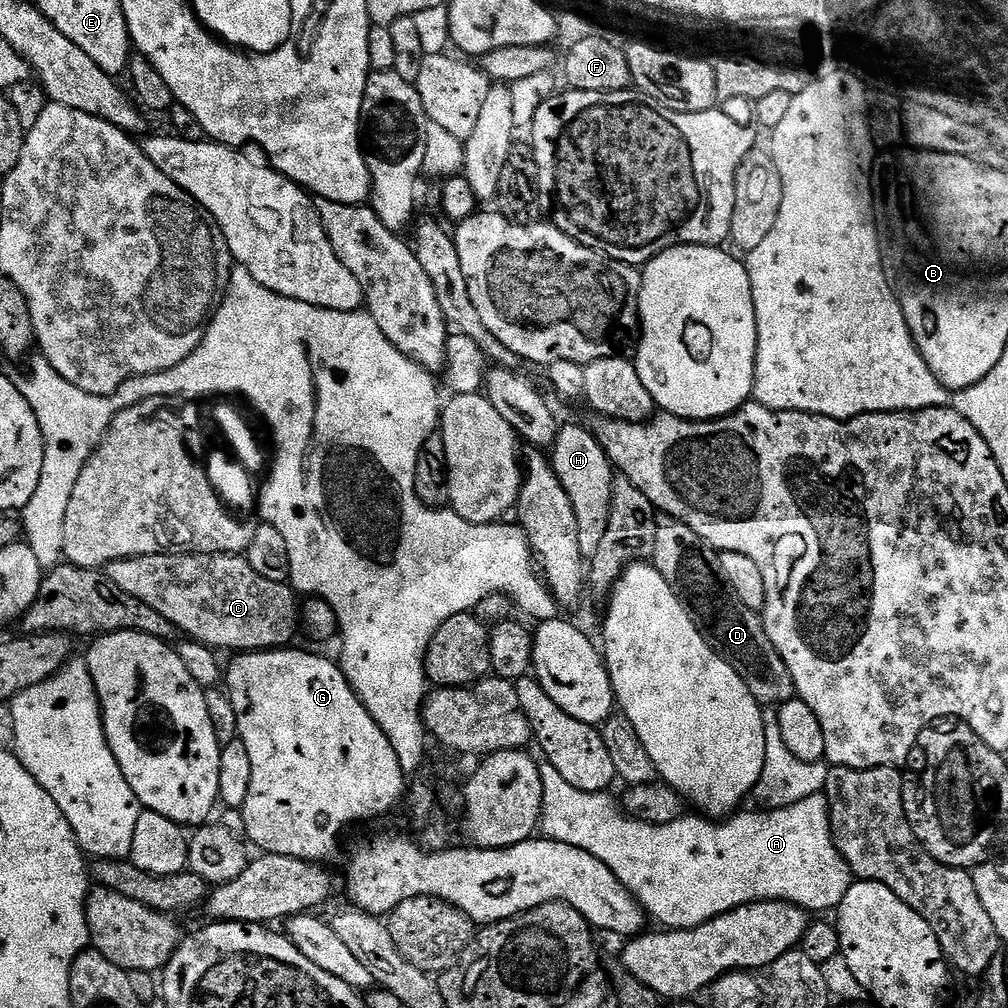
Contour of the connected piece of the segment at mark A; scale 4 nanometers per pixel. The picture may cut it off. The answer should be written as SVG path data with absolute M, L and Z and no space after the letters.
M545 763L540 769L540 777L544 787L544 809L540 812L543 835L547 839L566 842L570 846L578 846L578 850L586 850L590 854L594 854L594 858L598 858L598 862L605 864L618 878L618 882L622 886L626 886L626 890L635 896L637 904L644 909L645 913L651 919L653 916L660 923L657 925L663 926L665 929L690 929L698 927L700 924L708 923L712 919L734 911L738 907L744 907L750 903L758 903L760 900L784 901L796 904L809 914L815 914L815 912L820 912L816 914L828 914L824 912L830 911L831 908L832 911L839 909L842 898L846 898L846 890L850 890L850 886L854 883L850 866L844 861L840 851L837 850L836 843L832 837L832 827L828 817L828 798L824 792L814 794L810 798L802 798L802 802L794 802L794 806L786 806L785 808L755 810L756 812L740 810L727 818L721 819L719 822L713 822L708 818L701 818L696 814L686 814L681 820L675 820L669 824L647 824L641 820L633 820L631 816L621 811L617 801L615 804L608 792L587 792L586 790L578 790L574 786L570 786L570 782L566 782L566 778L562 778L562 774L558 774L558 770L554 770L554 766Z

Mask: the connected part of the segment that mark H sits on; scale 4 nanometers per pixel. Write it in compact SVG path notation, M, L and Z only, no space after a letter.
M566 423L559 429L556 440L550 447L550 463L558 482L562 484L570 506L574 508L574 518L578 520L578 542L580 552L590 558L598 550L598 542L606 535L612 505L612 482L614 469L608 455L602 450L595 436L587 427Z

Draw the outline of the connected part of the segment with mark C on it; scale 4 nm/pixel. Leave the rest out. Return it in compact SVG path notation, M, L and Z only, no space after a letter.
M161 554L158 556L135 556L134 558L110 562L106 565L106 571L110 582L114 582L114 586L122 586L122 590L126 590L126 594L134 594L134 598L138 598L138 602L146 602L146 606L158 610L158 614L162 614L162 618L166 618L176 627L177 633L183 634L187 639L197 640L199 644L204 644L206 647L213 650L229 648L232 654L258 652L270 648L282 648L291 645L293 641L295 641L292 639L296 636L296 628L298 632L297 593L293 591L288 584L270 582L270 578L262 578L262 574L257 574L254 570L254 566L250 566L250 562L243 555L223 556L222 554L214 554L213 556L173 556L171 554Z

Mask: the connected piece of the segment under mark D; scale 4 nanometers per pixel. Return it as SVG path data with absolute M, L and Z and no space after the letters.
M661 515L656 522L656 533L654 534L654 550L650 557L651 563L662 574L662 578L666 578L666 582L674 590L676 597L682 602L684 609L690 614L690 618L695 622L697 630L708 639L708 645L716 651L730 666L734 666L734 670L738 674L738 678L742 678L742 682L746 682L746 690L750 690L750 694L754 694L754 698L761 706L779 706L790 702L796 696L796 683L794 678L790 678L790 670L786 666L786 662L782 662L782 654L778 654L778 650L774 650L774 642L770 642L770 638L764 629L763 619L757 613L751 612L746 606L742 606L742 602L738 602L736 595L732 593L732 589L724 583L719 567L716 563L718 560L717 553L705 544L702 538L698 538L698 534L694 534L694 530L690 530L681 520L675 520L672 516Z

